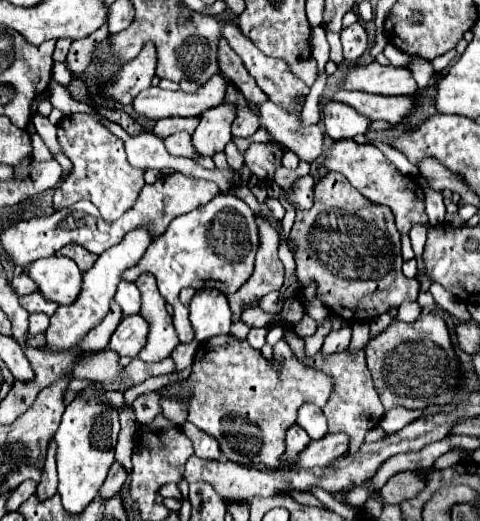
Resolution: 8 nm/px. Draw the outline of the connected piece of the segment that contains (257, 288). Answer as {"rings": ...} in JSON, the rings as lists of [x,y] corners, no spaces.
{"rings":[[[257,217],[257,225],[259,225],[259,235],[263,237],[263,245],[259,247],[255,259],[255,271],[237,293],[227,295],[233,321],[241,319],[243,307],[257,307],[259,299],[265,293],[277,291],[283,285],[283,265],[277,257],[277,247],[279,247],[277,231],[261,217]]]}

